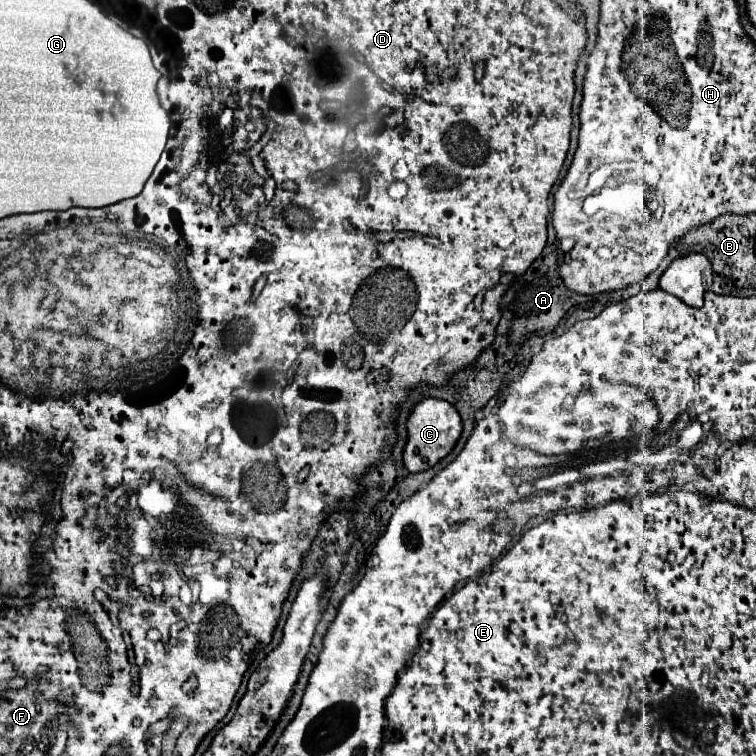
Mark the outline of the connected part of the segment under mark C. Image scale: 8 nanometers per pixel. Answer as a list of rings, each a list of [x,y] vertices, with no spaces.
[[[422,398],[408,420],[408,442],[404,448],[404,466],[416,474],[422,470],[432,468],[438,464],[444,456],[450,454],[450,450],[456,446],[458,438],[462,434],[462,420],[460,414],[452,404],[446,400],[436,400],[436,398]]]

